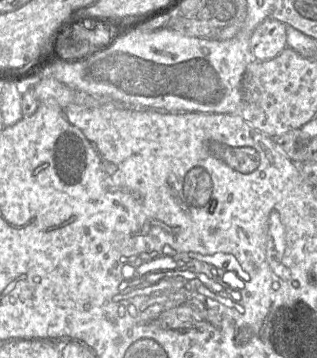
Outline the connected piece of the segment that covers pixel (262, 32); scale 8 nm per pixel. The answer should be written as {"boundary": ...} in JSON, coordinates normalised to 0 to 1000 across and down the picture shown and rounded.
{"boundary":[[[855,45],[823,61],[789,106],[798,165],[836,170],[883,151],[905,131],[902,78],[899,64]]]}

